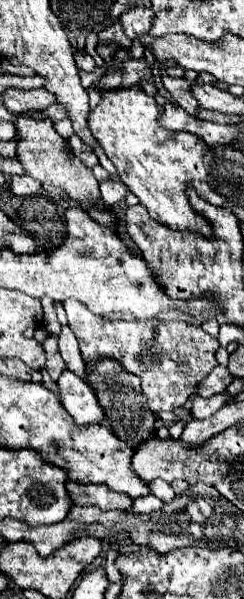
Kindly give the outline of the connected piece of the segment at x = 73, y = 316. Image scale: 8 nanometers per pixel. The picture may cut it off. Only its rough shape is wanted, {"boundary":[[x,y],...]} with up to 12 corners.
{"boundary":[[63,302],[85,360],[113,356],[171,410],[215,366],[219,340],[169,322],[97,320]]}

